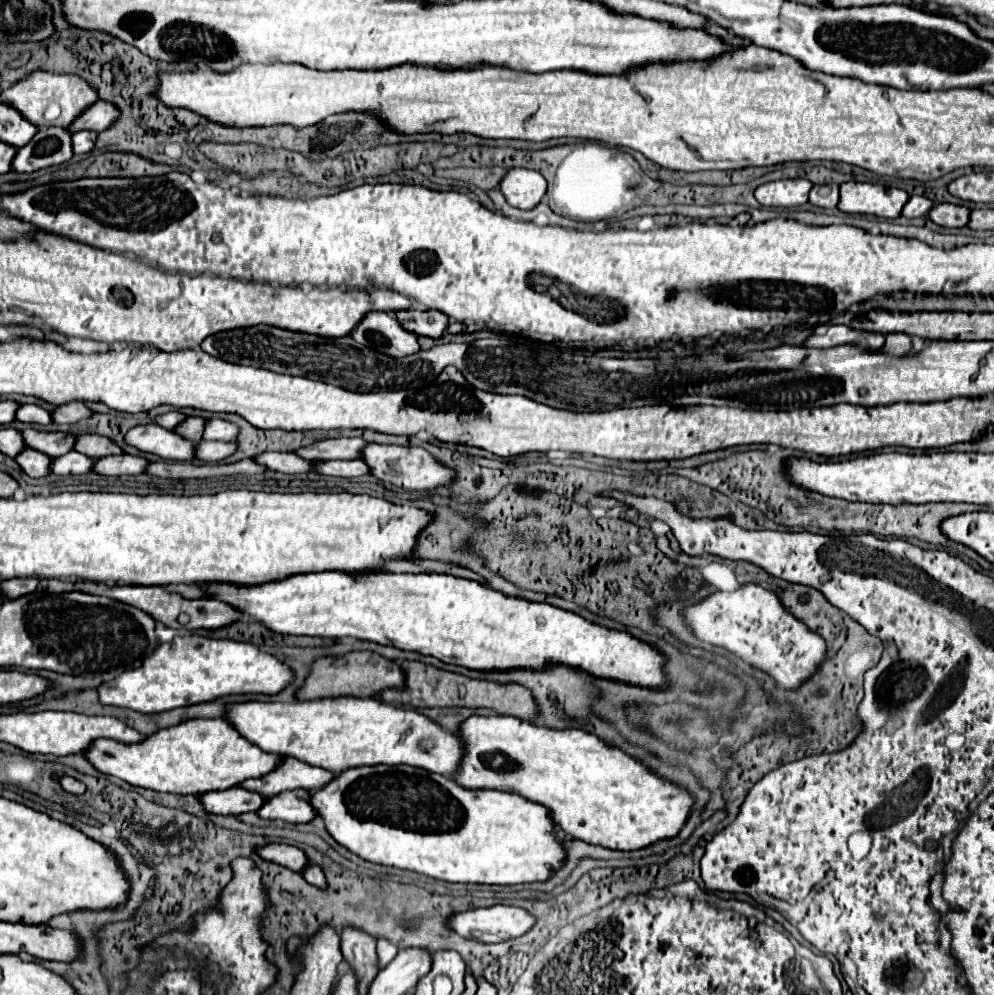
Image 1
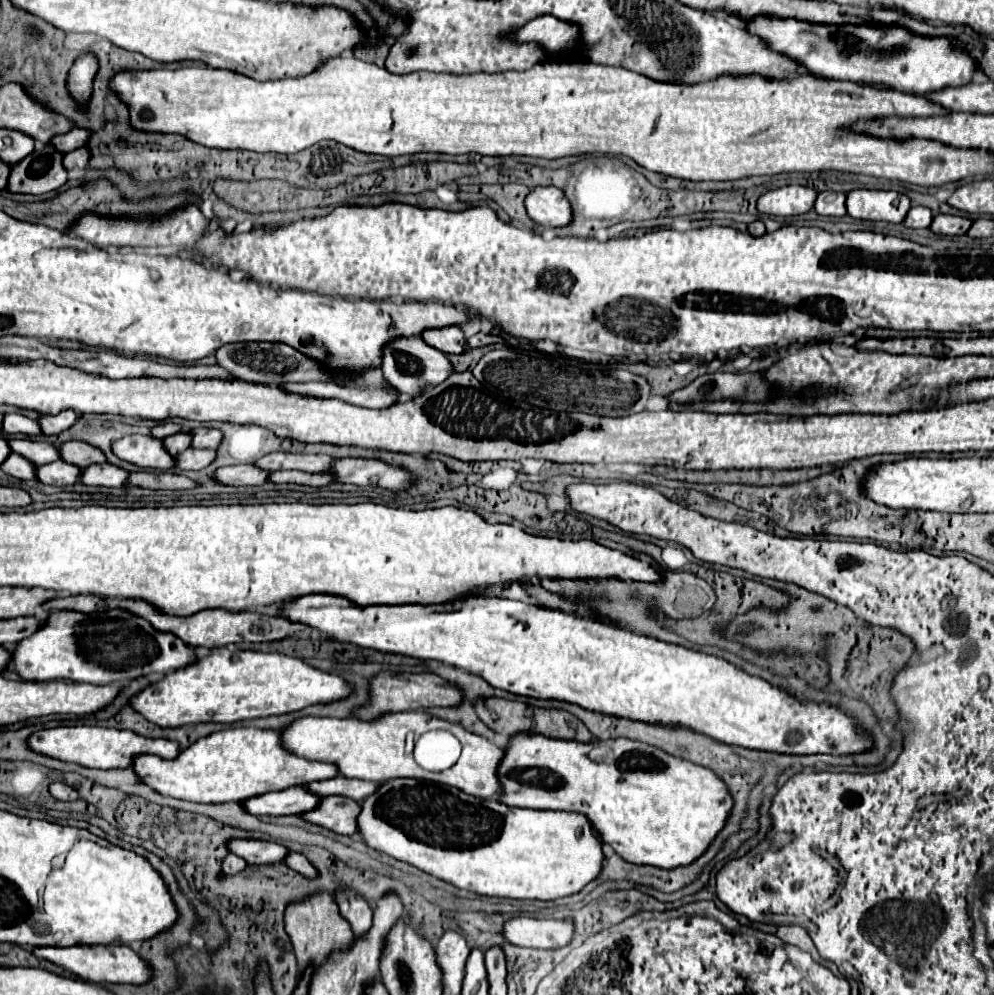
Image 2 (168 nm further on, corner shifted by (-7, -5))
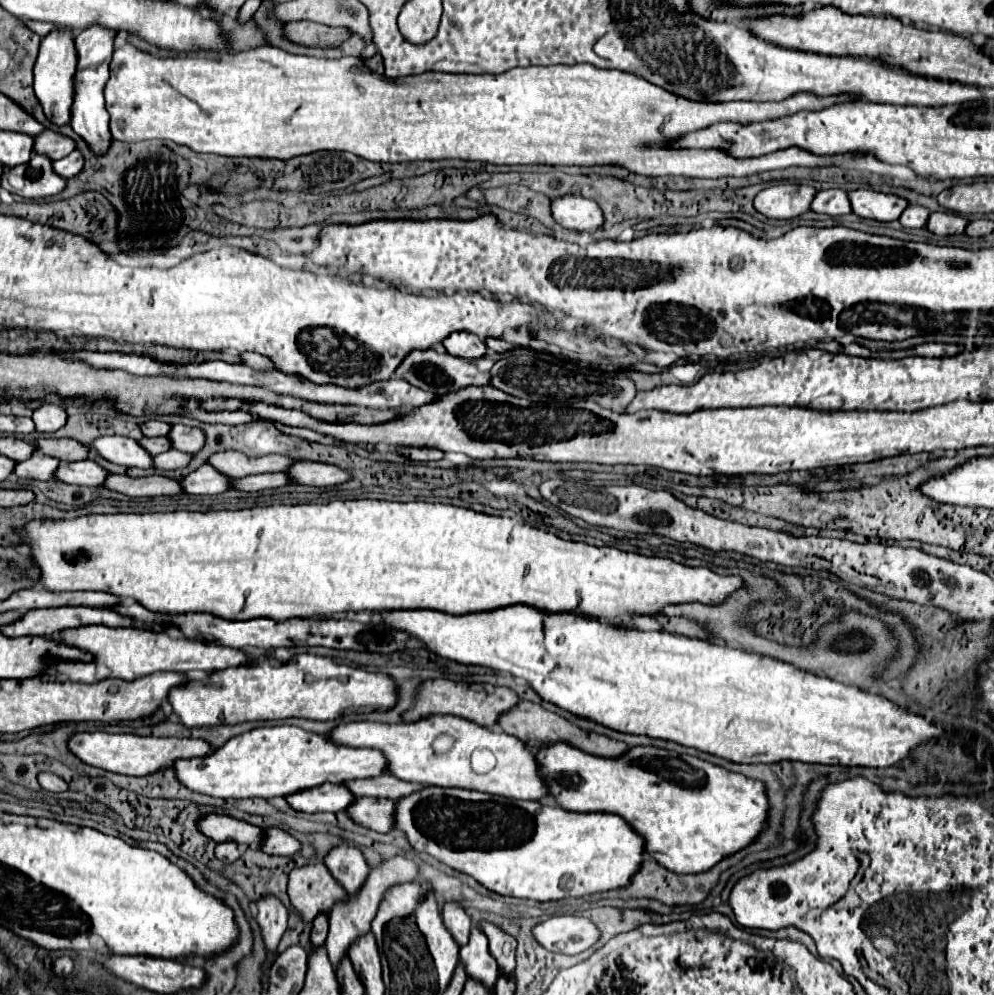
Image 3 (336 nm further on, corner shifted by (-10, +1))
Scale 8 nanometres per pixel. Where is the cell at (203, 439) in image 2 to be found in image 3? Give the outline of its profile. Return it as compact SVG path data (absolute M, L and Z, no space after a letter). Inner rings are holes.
M173 425L169 431L169 441L173 443L173 449L183 453L197 453L205 445L205 433L195 427L185 425Z

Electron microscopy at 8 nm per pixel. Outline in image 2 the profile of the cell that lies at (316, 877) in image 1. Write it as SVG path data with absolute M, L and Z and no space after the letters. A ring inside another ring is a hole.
M290 851L290 855L286 857L284 863L290 865L290 869L302 873L304 877L318 877L318 869L316 869L316 867L314 867L306 857L304 857L304 855L300 855L300 853Z

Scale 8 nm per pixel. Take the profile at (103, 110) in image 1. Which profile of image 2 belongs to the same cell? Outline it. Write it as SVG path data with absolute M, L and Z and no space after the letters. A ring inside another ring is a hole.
M74 127L74 129L70 129L68 133L64 133L64 135L60 135L60 137L54 137L50 143L52 143L58 151L68 153L68 151L72 151L72 149L84 147L84 145L88 143L88 139L90 139L90 131L88 131L88 129L78 129L78 127Z

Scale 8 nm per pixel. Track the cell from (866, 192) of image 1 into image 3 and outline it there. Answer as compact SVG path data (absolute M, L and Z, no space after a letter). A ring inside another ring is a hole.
M867 189L851 191L849 201L855 215L875 221L895 221L901 217L903 209L907 207L907 201L897 195L887 195Z

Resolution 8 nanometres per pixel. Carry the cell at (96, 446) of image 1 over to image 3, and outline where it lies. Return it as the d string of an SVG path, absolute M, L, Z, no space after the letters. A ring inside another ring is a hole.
M39 439L33 445L35 445L35 451L55 457L59 461L81 461L81 459L87 459L89 455L87 445L75 439Z

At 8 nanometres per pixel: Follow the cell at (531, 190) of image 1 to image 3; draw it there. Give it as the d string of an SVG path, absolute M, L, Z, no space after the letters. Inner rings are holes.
M565 195L561 199L555 199L551 203L551 211L555 221L565 229L593 231L593 229L601 229L605 223L605 215L601 207L595 201L577 195Z

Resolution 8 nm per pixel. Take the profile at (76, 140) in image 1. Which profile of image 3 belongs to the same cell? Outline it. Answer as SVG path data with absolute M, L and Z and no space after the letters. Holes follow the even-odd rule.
M77 149L69 153L65 159L53 163L53 171L57 171L57 175L63 175L63 179L75 177L81 169L83 169L83 155Z

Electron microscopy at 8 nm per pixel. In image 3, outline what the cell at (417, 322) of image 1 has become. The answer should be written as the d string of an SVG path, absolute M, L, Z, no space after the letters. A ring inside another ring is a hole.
M453 333L443 341L443 345L449 355L469 359L469 361L483 357L487 351L485 341L481 341L477 335L471 335L471 333Z

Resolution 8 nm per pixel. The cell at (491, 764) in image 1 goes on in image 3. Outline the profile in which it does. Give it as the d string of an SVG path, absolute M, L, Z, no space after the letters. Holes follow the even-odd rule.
M555 743L537 753L541 777L547 781L557 805L569 811L603 811L623 817L645 841L645 853L673 873L701 873L721 859L749 847L767 827L769 799L765 783L731 773L719 765L667 749L633 747L619 759L583 753L567 743Z

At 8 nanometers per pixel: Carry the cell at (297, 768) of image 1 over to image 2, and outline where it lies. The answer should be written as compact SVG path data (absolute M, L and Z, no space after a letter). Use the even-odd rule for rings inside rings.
M332 777L330 781L314 781L310 785L304 785L304 789L310 789L310 793L318 793L318 797L324 795L342 795L354 801L362 801L362 797L376 791L378 785L362 779L348 779L348 777Z

